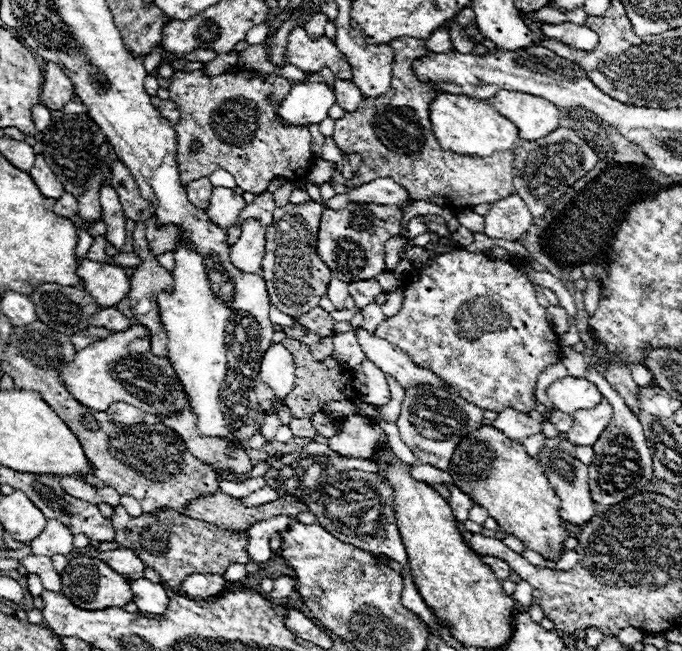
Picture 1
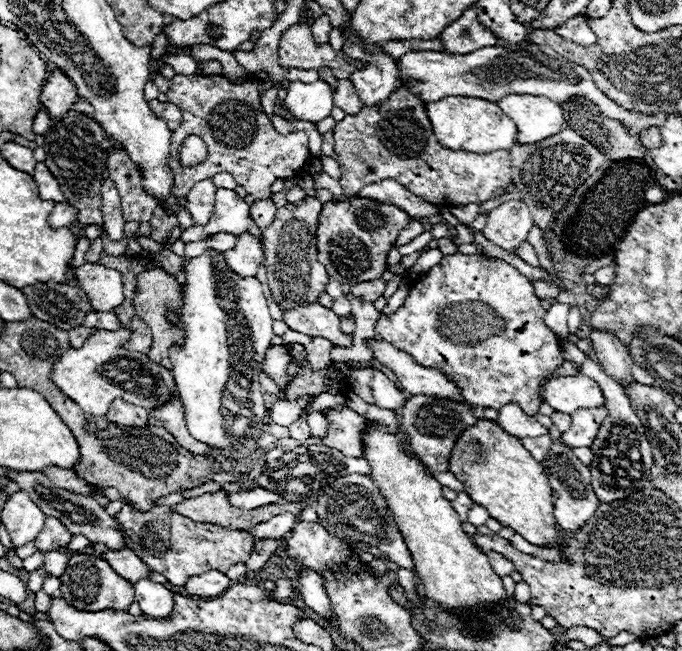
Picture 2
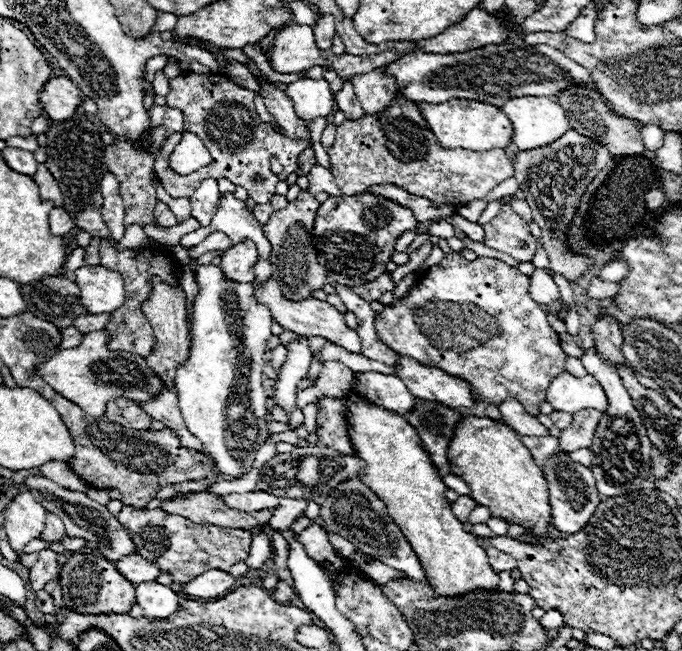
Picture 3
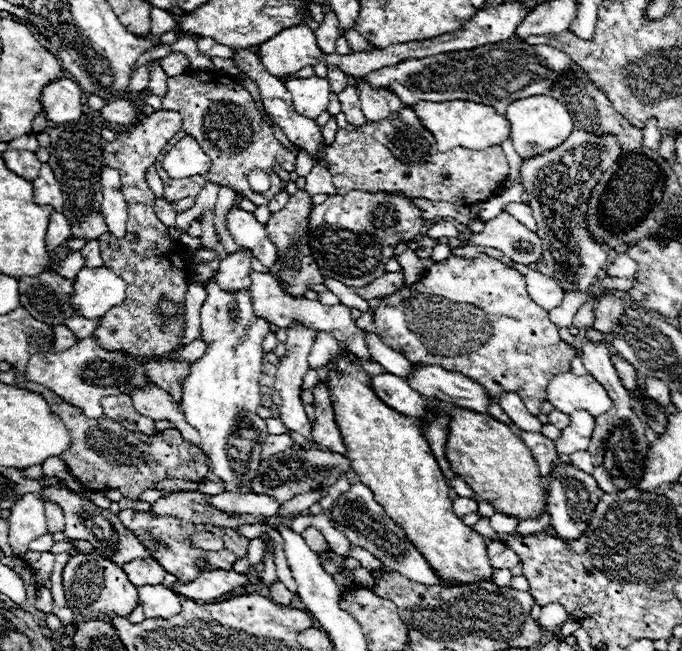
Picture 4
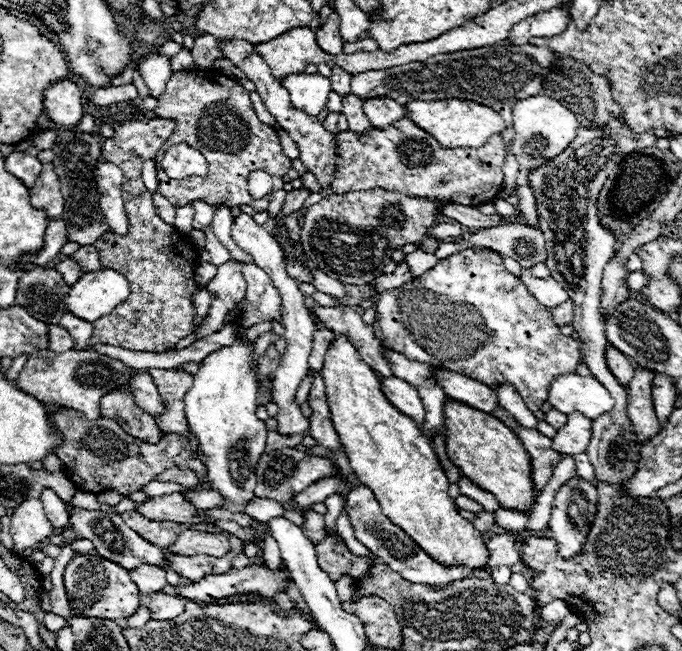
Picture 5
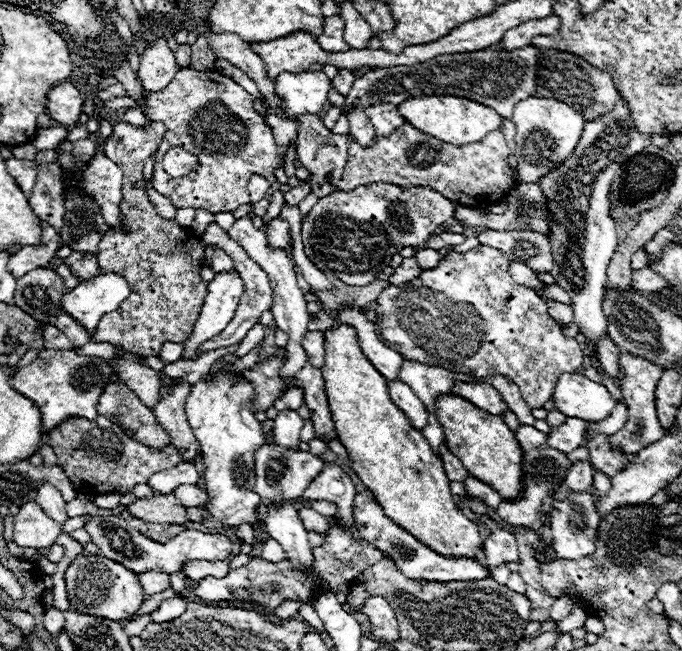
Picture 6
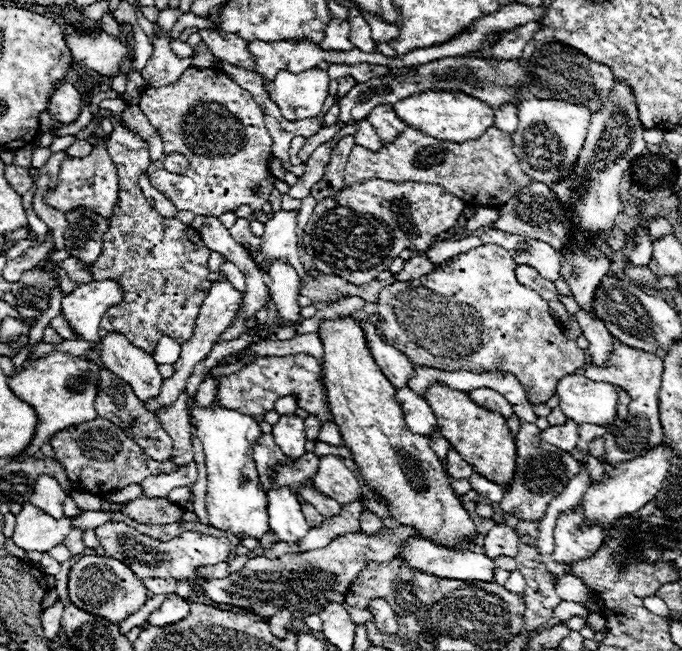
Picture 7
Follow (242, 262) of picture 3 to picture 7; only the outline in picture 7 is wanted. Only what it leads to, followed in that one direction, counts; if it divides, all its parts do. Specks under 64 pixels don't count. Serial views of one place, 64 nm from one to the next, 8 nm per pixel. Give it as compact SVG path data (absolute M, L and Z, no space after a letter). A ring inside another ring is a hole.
M212 282L210 294L206 296L204 304L202 304L202 310L200 310L200 316L198 316L198 322L196 322L194 334L192 334L192 338L190 338L190 340L186 340L186 342L182 344L180 358L178 358L178 360L176 360L176 364L174 364L174 370L176 370L176 372L174 372L174 376L172 376L172 378L166 378L166 380L162 382L160 394L158 394L156 398L150 398L150 400L146 400L146 402L144 402L146 410L150 410L152 414L158 414L158 410L160 410L160 408L172 406L172 404L178 400L180 392L184 392L184 390L186 390L186 382L188 382L188 378L192 376L194 366L196 366L198 362L202 362L202 360L210 354L210 350L212 350L212 346L216 344L218 336L220 336L220 334L230 326L230 322L234 320L234 316L236 316L236 312L238 312L240 302L242 302L242 294L240 294L238 290L234 290L234 288L230 286L230 282Z

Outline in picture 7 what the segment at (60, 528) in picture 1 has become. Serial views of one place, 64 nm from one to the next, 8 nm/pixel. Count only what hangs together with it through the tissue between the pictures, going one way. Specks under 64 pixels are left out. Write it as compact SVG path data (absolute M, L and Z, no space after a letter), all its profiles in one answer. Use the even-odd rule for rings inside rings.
M40 474L36 484L34 484L34 492L30 496L30 502L34 506L38 506L40 510L44 510L46 514L54 516L54 518L62 518L62 506L66 500L66 492L62 490L62 486L48 474Z

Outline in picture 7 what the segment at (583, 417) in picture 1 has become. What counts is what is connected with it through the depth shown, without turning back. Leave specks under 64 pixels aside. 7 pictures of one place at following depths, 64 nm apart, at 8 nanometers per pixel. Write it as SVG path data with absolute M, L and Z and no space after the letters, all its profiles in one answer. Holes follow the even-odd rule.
M568 420L564 426L548 426L546 430L540 432L540 438L544 442L550 442L552 446L558 446L570 452L572 448L576 448L576 442L578 442L578 424Z

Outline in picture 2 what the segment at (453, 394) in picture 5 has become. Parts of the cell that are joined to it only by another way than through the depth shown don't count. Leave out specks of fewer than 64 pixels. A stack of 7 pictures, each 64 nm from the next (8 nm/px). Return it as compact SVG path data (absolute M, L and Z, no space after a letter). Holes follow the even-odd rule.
M384 340L370 342L370 348L374 350L376 360L388 366L396 374L398 382L408 394L428 394L436 398L450 398L456 402L466 402L462 396L462 390L454 386L454 382L450 382L440 370L420 366L418 362L412 360L410 354L396 350Z

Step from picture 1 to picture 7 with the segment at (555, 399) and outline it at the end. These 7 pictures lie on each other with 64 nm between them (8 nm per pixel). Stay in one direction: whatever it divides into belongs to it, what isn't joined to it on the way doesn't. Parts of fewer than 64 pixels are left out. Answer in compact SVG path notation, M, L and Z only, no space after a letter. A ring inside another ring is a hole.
M568 374L558 382L560 410L576 424L606 426L616 420L618 386L594 382L582 374Z

